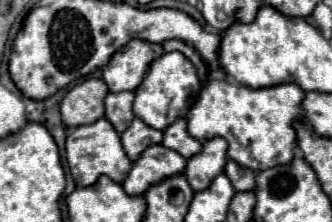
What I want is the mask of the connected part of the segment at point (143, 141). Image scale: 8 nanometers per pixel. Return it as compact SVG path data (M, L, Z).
M134 117L134 121L130 123L130 127L128 127L120 137L122 137L122 145L124 145L126 155L134 161L134 159L138 159L138 155L140 155L146 147L156 145L156 143L162 141L162 131L152 129L152 127L148 127L142 119Z

